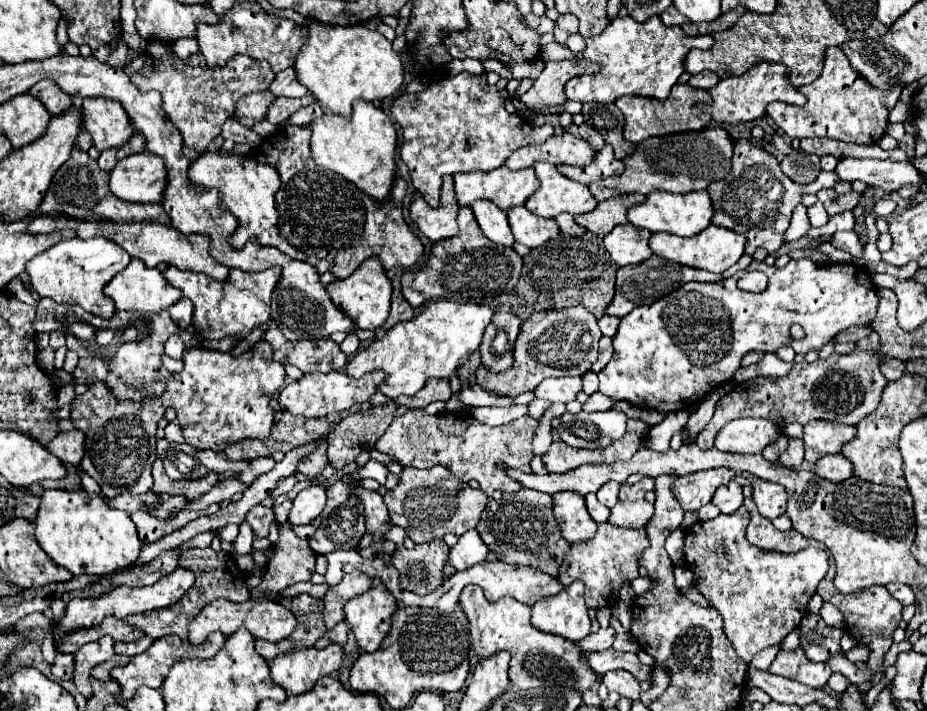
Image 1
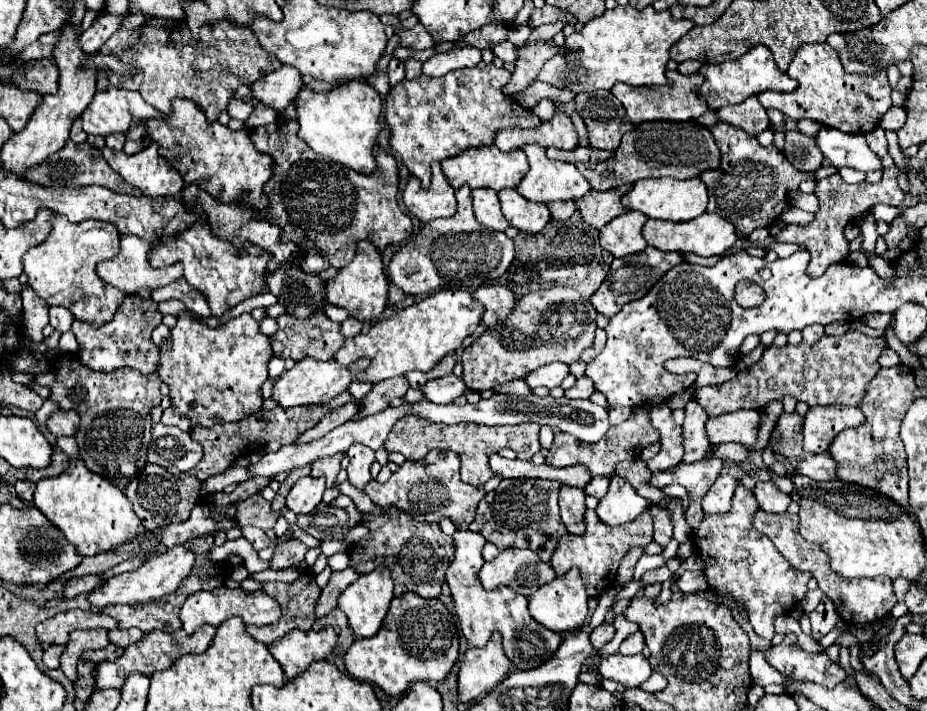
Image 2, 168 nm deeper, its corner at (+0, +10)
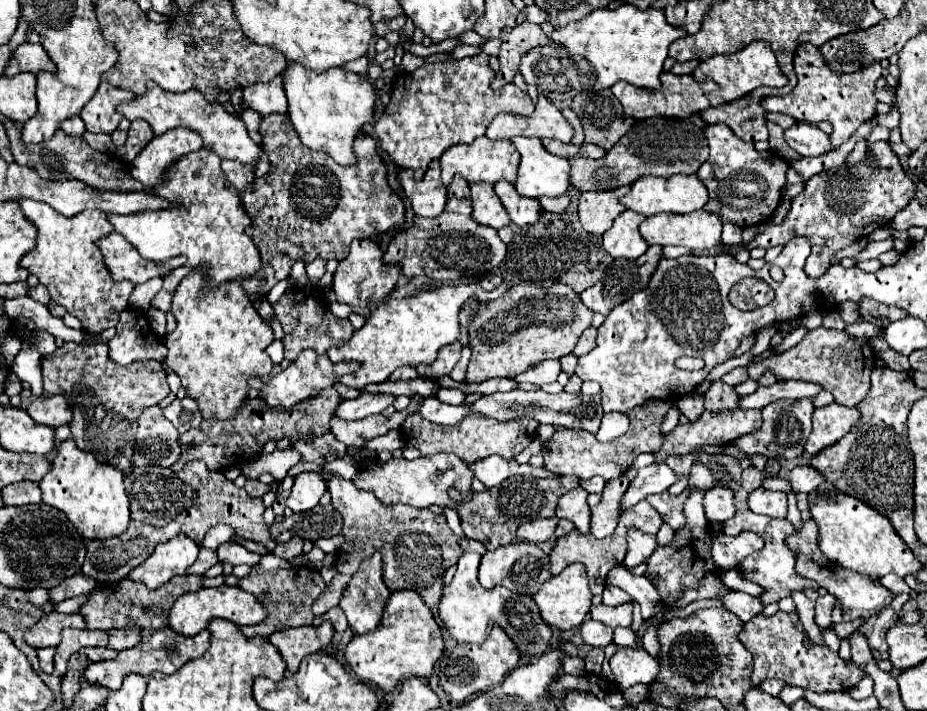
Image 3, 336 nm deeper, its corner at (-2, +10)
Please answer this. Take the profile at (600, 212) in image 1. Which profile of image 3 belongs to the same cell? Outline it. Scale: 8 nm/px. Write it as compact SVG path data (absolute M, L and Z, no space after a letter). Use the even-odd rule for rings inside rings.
M620 186L608 192L584 192L578 204L578 218L584 230L590 234L604 234L614 218L624 210L620 196L624 196L630 186Z

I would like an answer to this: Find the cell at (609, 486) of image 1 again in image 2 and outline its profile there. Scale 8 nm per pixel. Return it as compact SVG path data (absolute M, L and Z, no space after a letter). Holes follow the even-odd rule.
M594 476L590 480L590 484L586 486L586 494L592 494L592 496L596 496L600 500L600 498L606 496L608 486L610 486L610 478L606 478L606 476Z

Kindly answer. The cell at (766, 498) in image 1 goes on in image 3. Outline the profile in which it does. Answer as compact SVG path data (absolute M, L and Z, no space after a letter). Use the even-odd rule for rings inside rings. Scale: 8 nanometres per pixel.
M758 488L748 496L748 508L754 514L764 514L770 518L786 518L788 498L784 492L772 492L766 488Z

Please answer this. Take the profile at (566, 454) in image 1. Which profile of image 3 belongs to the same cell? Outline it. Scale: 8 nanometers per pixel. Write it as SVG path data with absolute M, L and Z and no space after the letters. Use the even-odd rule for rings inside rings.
M648 400L640 408L632 408L628 412L630 418L630 430L606 444L598 442L594 434L584 430L556 430L554 436L544 442L542 456L544 456L544 468L552 474L576 474L578 478L588 478L590 474L600 474L606 482L620 478L632 460L642 452L656 452L662 446L664 434L660 432L660 424L664 414L672 408L670 400Z

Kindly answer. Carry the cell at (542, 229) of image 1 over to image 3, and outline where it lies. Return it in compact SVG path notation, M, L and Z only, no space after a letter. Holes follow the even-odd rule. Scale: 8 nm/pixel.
M498 180L494 184L494 190L498 194L498 198L502 200L504 208L510 214L510 220L518 226L530 226L536 224L536 220L540 218L540 204L536 198L524 198L516 192L514 184L506 182L506 180Z

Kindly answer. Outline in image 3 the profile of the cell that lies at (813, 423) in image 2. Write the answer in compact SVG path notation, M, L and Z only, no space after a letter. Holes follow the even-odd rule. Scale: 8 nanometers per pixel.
M836 402L824 408L816 408L812 416L814 430L808 438L806 452L818 454L820 450L836 444L852 428L852 424L858 422L858 418L860 418L860 412L856 408L848 408Z

